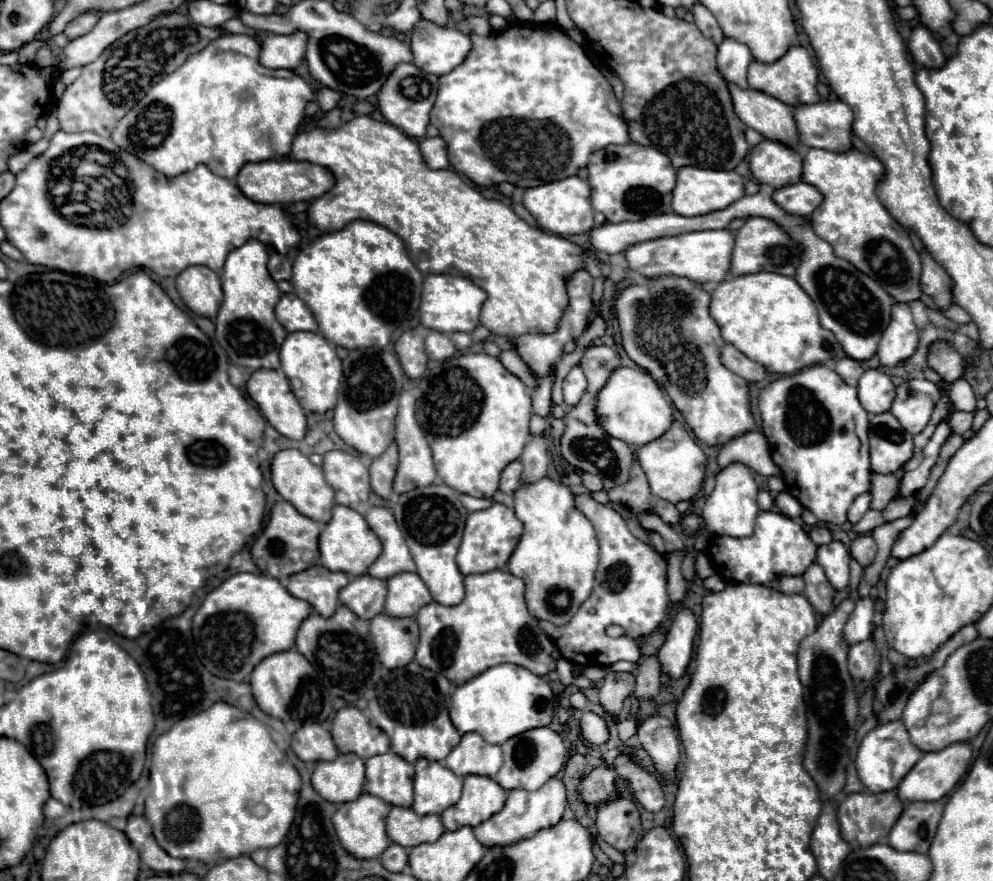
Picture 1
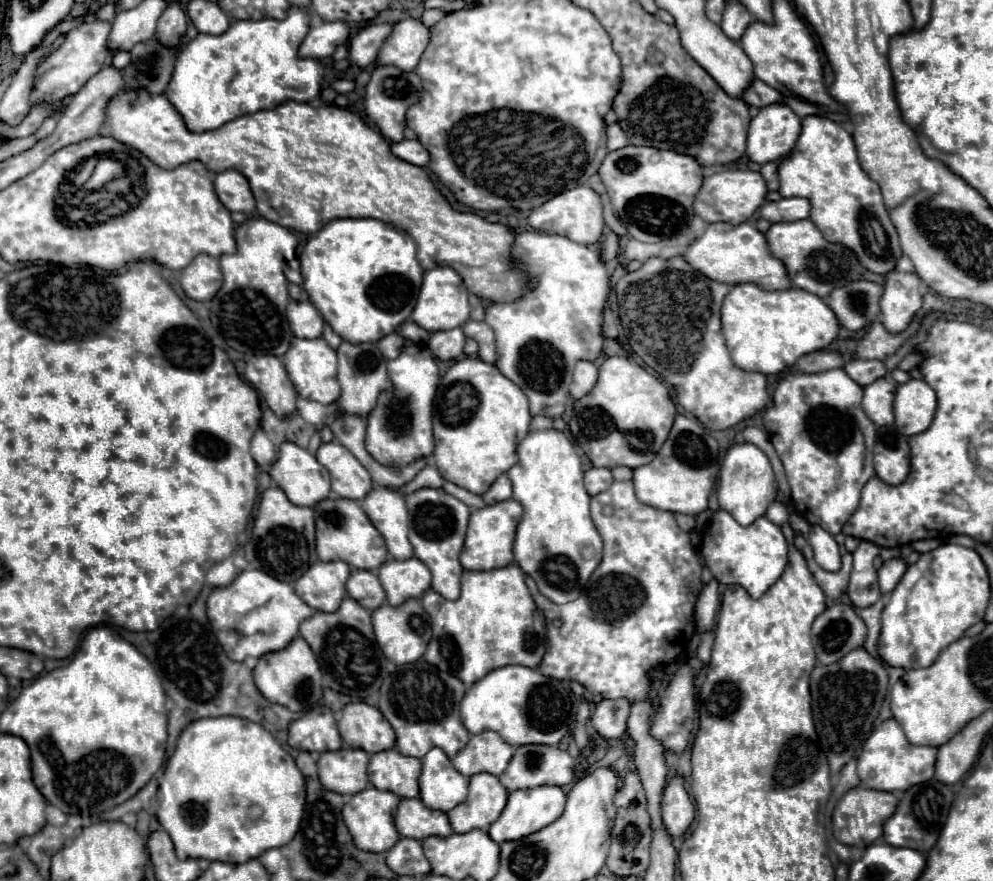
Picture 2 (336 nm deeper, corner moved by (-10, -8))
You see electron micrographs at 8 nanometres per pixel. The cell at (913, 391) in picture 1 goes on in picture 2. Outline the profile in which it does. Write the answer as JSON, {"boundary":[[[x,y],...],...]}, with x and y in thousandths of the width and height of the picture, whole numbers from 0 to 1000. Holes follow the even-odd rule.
{"boundary":[[[916,431],[904,438],[900,452],[904,490],[908,490],[910,495],[933,490],[933,486],[937,486],[937,477],[941,477],[941,468],[943,449],[931,431]]]}

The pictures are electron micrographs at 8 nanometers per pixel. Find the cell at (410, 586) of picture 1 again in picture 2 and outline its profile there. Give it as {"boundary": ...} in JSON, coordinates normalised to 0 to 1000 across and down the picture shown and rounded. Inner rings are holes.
{"boundary":[[[421,633],[391,636],[383,642],[381,656],[389,670],[391,686],[405,686],[405,681],[413,681],[413,677],[425,679],[435,661],[433,647]]]}

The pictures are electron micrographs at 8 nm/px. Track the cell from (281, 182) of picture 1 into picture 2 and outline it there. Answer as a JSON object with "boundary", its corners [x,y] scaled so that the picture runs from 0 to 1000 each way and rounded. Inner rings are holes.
{"boundary":[[[228,193],[228,195],[218,198],[216,216],[218,216],[218,222],[222,225],[222,229],[232,241],[254,243],[258,238],[252,209],[250,209],[248,200],[244,200],[238,193]]]}

